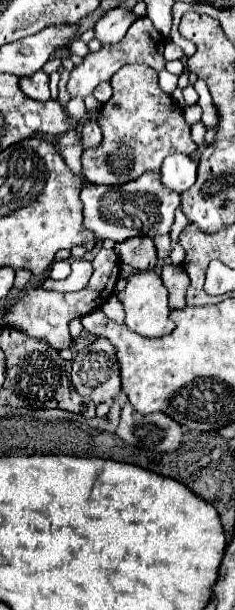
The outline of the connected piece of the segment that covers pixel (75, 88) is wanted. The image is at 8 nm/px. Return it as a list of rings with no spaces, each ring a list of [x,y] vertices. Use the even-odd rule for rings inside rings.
[[[139,17],[127,31],[127,35],[119,41],[119,43],[111,43],[111,45],[103,45],[99,51],[89,51],[81,65],[77,65],[71,71],[71,77],[67,81],[67,93],[71,97],[87,97],[93,93],[93,89],[103,83],[109,81],[115,71],[119,71],[123,65],[127,63],[141,63],[147,67],[153,67],[155,71],[161,71],[165,67],[165,57],[163,57],[163,45],[165,45],[165,37],[153,27],[151,19],[147,17]]]

